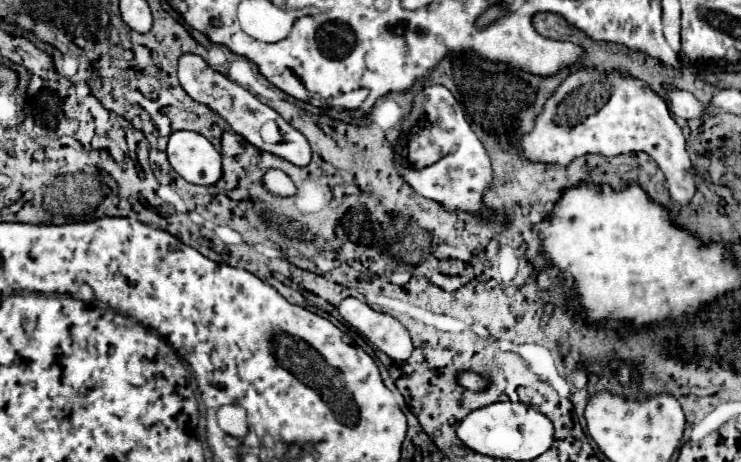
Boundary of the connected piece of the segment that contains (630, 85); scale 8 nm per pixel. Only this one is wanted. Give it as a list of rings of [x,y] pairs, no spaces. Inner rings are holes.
[[[588,68],[588,70],[578,70],[570,74],[564,80],[564,84],[548,98],[544,112],[536,118],[536,128],[530,134],[522,136],[522,142],[514,134],[510,144],[518,144],[518,146],[522,144],[524,156],[532,162],[550,162],[550,164],[562,164],[562,166],[582,154],[618,156],[624,152],[646,152],[658,162],[658,166],[666,174],[672,204],[689,205],[696,194],[694,176],[690,172],[690,158],[684,148],[684,136],[678,124],[674,122],[672,114],[668,112],[666,102],[652,88],[646,88],[642,80],[636,80],[630,76],[618,76],[616,72],[608,74],[608,72],[598,72],[594,68]]]

